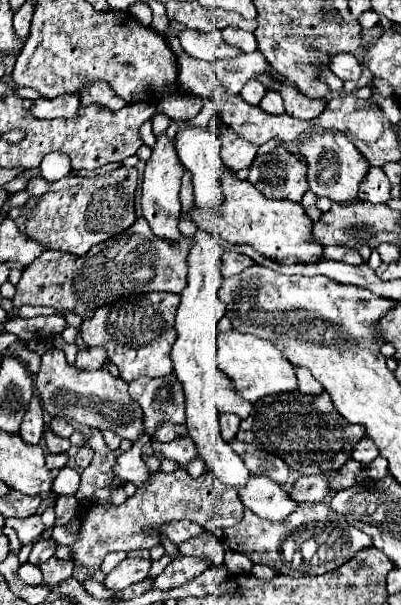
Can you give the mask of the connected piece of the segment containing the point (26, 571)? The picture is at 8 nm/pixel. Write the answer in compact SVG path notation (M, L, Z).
M30 563L20 565L16 575L18 575L18 579L22 579L22 581L28 583L28 585L42 585L42 583L44 583L44 581L42 581L42 573L38 571L38 567L36 567L36 565L30 565Z

